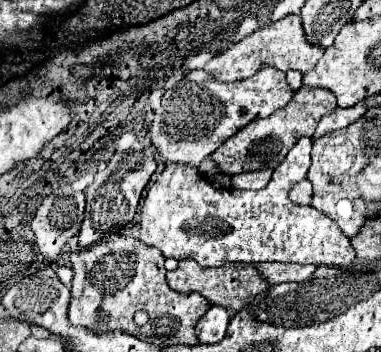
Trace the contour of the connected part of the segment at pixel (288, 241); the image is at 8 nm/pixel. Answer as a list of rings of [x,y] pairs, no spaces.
[[[301,138],[285,160],[275,168],[271,182],[263,190],[235,190],[213,186],[213,182],[187,164],[169,164],[149,186],[139,220],[139,240],[147,246],[161,250],[165,258],[185,260],[193,258],[199,266],[223,266],[225,262],[283,262],[283,264],[315,264],[315,266],[347,266],[355,258],[351,240],[341,228],[323,212],[313,206],[299,206],[289,200],[291,184],[301,182],[307,176],[311,164],[311,140]]]

